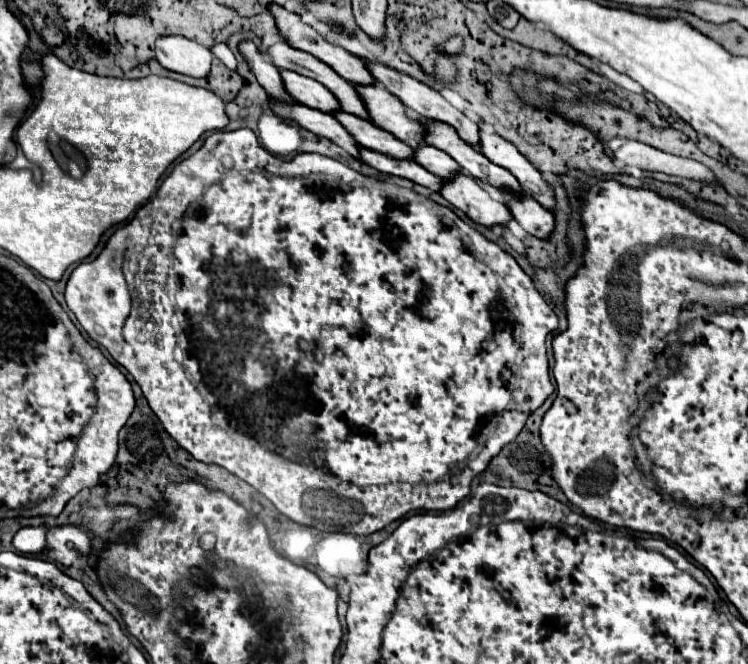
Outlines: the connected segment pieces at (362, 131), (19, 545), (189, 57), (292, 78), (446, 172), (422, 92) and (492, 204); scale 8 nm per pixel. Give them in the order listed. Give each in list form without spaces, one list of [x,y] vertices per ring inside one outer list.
[[[347,112],[335,114],[335,118],[345,126],[345,130],[349,130],[349,134],[357,138],[357,142],[361,142],[363,148],[387,154],[395,160],[415,160],[415,152],[411,146],[405,146],[405,142],[401,142],[399,138],[393,138],[393,134],[389,134],[387,130],[381,130],[373,122],[365,122],[363,118],[357,118]]]
[[[45,526],[39,528],[21,528],[15,538],[13,538],[13,546],[23,552],[23,554],[35,554],[41,552],[47,542],[45,542]]]
[[[159,38],[155,42],[157,62],[171,72],[185,74],[191,78],[205,78],[211,66],[211,52],[205,46],[197,46],[187,38]]]
[[[281,70],[281,76],[285,78],[285,88],[289,90],[289,94],[293,94],[293,98],[297,98],[297,102],[301,102],[303,106],[321,110],[325,114],[335,114],[341,110],[339,100],[321,82],[289,70]]]
[[[419,146],[417,148],[417,162],[427,168],[429,172],[445,178],[445,180],[453,180],[459,172],[461,172],[461,166],[445,152],[437,150],[435,146]]]
[[[369,64],[369,70],[373,70],[373,76],[377,78],[377,84],[385,86],[391,94],[397,94],[401,98],[401,102],[405,102],[405,106],[409,110],[413,110],[421,120],[435,120],[435,122],[449,124],[457,130],[461,140],[465,140],[471,146],[479,146],[479,126],[477,126],[477,122],[469,120],[461,110],[451,106],[437,90],[433,90],[431,86],[425,86],[425,84],[409,78],[407,74],[401,74],[397,70],[393,70],[393,68],[385,68],[385,66],[379,66],[379,64]]]
[[[459,174],[453,182],[447,182],[441,196],[451,202],[453,208],[465,212],[473,222],[487,228],[507,226],[513,220],[511,210],[503,200],[495,198],[479,182],[465,174]]]

